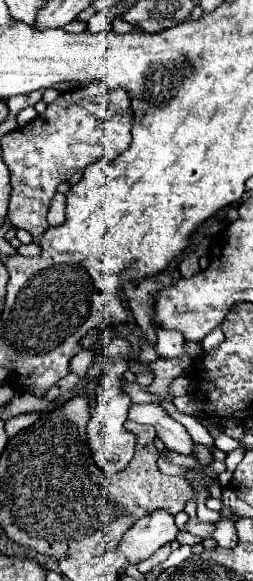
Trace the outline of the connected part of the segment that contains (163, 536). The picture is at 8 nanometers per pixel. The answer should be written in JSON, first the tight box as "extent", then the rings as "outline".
{"extent":[118,511,176,565],"outline":[[[156,511],[154,515],[138,519],[128,533],[124,533],[118,551],[128,559],[128,565],[136,565],[138,561],[150,559],[162,545],[172,543],[176,533],[174,517],[166,511]]]}

